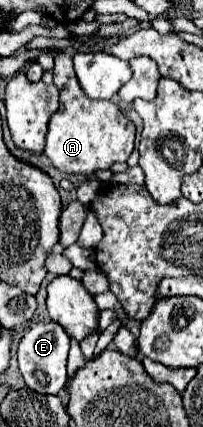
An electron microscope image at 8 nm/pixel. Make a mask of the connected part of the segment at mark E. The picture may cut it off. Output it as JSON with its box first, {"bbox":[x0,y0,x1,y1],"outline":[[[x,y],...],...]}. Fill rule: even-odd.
{"bbox":[18,321,70,395],"outline":[[[54,321],[38,323],[24,333],[18,343],[18,369],[26,381],[26,387],[44,395],[58,395],[66,383],[66,361],[68,361],[70,337]]]}

